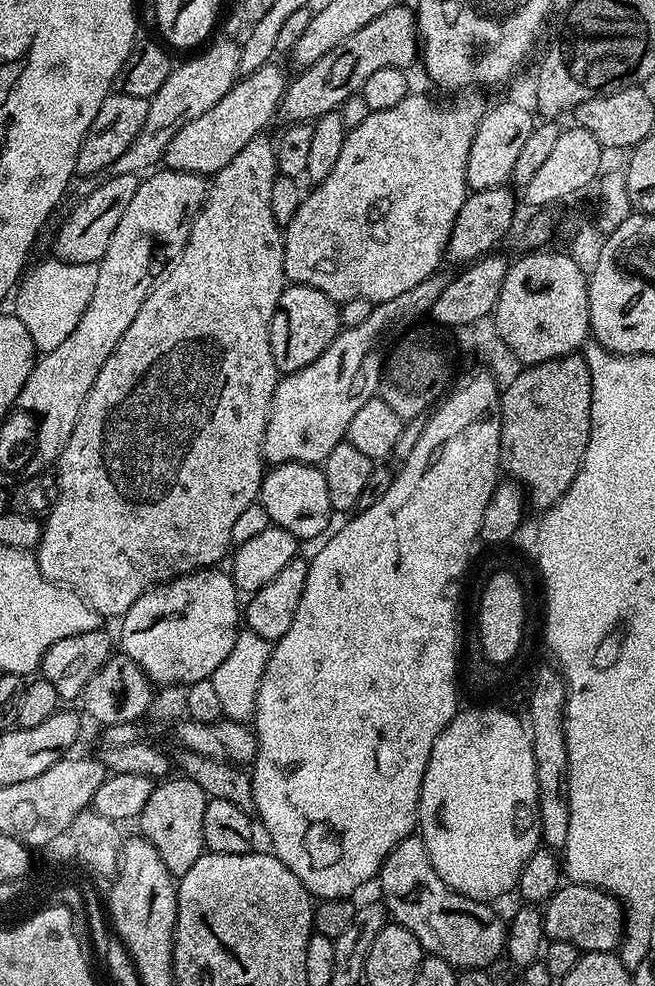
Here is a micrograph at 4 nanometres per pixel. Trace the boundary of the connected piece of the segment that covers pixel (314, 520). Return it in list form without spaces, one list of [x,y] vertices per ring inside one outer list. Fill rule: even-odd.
[[[289,462],[269,467],[265,471],[264,481],[260,483],[258,502],[266,514],[270,514],[275,527],[294,534],[300,542],[312,540],[315,536],[323,537],[329,531],[328,523],[334,519],[323,467],[315,464]]]

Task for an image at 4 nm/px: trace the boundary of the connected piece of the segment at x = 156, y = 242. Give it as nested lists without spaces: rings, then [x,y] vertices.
[[[164,166],[145,175],[138,190],[134,190],[134,199],[130,201],[130,206],[126,206],[126,211],[118,221],[114,238],[110,238],[110,246],[106,246],[106,254],[98,261],[98,283],[94,285],[94,294],[86,305],[86,314],[82,314],[78,326],[74,326],[74,331],[71,332],[70,338],[66,338],[66,342],[61,342],[56,349],[43,353],[37,359],[30,378],[26,378],[26,386],[22,386],[22,394],[18,394],[16,399],[19,411],[38,417],[40,460],[42,458],[52,462],[59,461],[62,450],[66,450],[66,442],[70,442],[70,434],[74,434],[74,426],[90,394],[90,386],[94,386],[94,378],[98,378],[98,370],[106,366],[106,358],[114,354],[122,334],[130,330],[130,322],[134,322],[138,310],[142,310],[142,302],[146,302],[148,293],[161,275],[162,269],[180,259],[190,238],[194,218],[200,213],[200,208],[208,197],[208,186],[209,181],[203,176],[193,172],[176,172]]]

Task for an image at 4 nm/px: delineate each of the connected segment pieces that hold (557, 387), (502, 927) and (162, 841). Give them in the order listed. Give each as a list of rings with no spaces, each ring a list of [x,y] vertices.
[[[583,355],[563,356],[550,362],[529,364],[509,382],[500,393],[500,467],[509,472],[511,479],[526,493],[526,500],[539,510],[553,508],[570,490],[570,482],[582,466],[590,434],[590,402],[592,401],[592,379]]]
[[[413,834],[406,837],[402,842],[398,842],[398,846],[394,846],[394,850],[390,850],[390,854],[384,859],[384,865],[379,870],[379,880],[380,892],[384,895],[382,903],[389,917],[406,930],[410,930],[410,934],[414,934],[414,938],[418,938],[421,948],[427,955],[442,958],[457,970],[487,969],[492,966],[488,964],[494,963],[499,956],[501,958],[508,940],[505,921],[502,922],[496,917],[496,912],[492,909],[495,907],[466,898],[455,892],[450,886],[446,886],[446,882],[442,882],[442,878],[438,878],[438,874],[432,868],[428,851],[419,835]]]
[[[187,778],[172,779],[165,779],[153,787],[150,802],[146,802],[142,814],[138,817],[138,825],[140,824],[138,832],[154,846],[154,850],[158,852],[158,858],[162,858],[171,876],[179,878],[184,876],[186,870],[190,870],[190,866],[194,866],[194,862],[198,862],[198,858],[206,851],[202,834],[202,818],[206,818],[206,806],[210,798],[204,793],[202,786],[198,786],[198,782]]]

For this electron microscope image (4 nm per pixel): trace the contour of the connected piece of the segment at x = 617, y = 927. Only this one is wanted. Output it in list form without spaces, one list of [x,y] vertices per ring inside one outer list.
[[[565,883],[543,905],[544,935],[549,941],[570,942],[585,952],[616,952],[624,936],[624,905],[615,896],[588,884]]]

